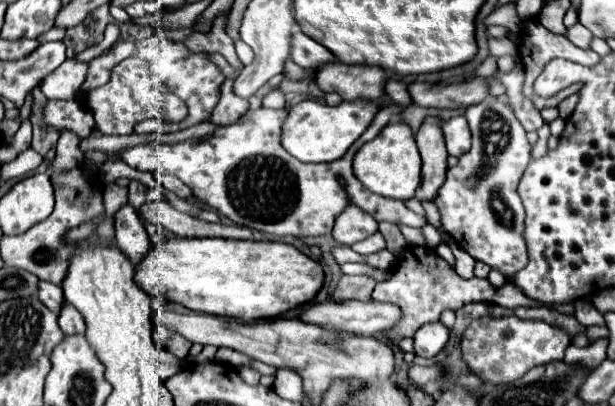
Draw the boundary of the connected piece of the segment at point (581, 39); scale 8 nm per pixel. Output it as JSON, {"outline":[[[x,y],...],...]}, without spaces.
{"outline":[[[575,24],[573,28],[569,28],[565,36],[567,36],[575,46],[579,46],[579,48],[589,48],[589,44],[591,44],[591,40],[593,40],[593,34],[591,34],[585,26],[581,26],[581,24]]]}

